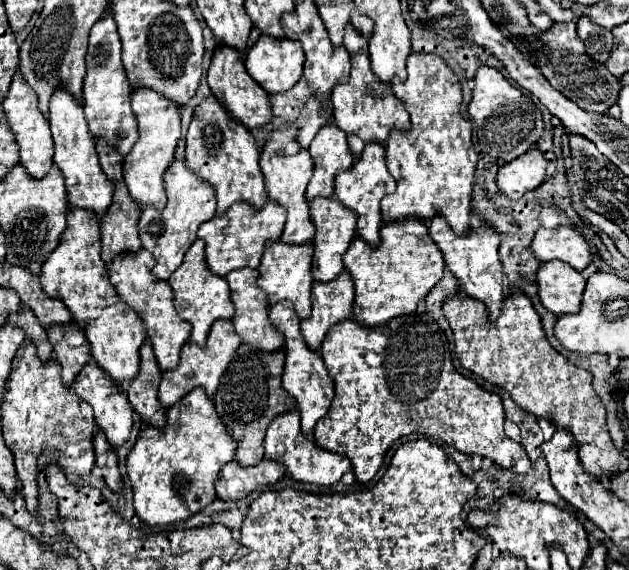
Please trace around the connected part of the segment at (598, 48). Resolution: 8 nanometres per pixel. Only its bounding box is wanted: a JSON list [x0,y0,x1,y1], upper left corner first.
[577,19,613,63]

